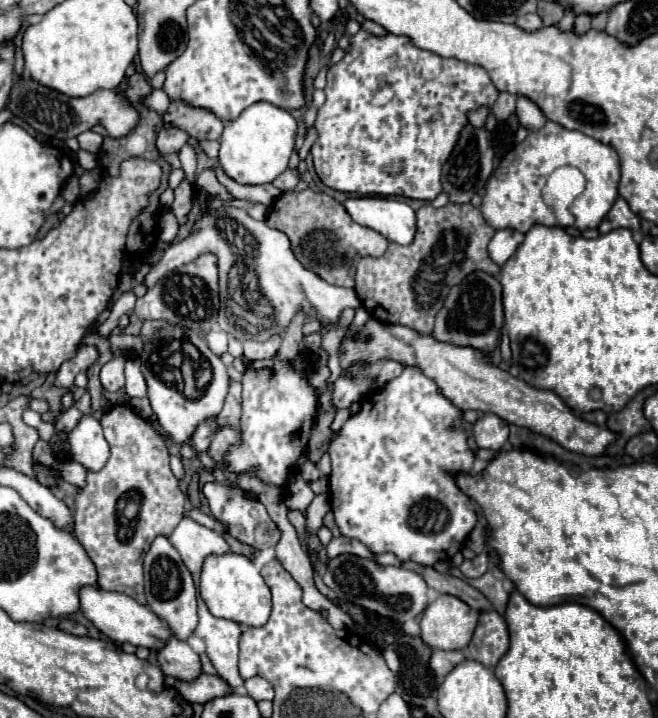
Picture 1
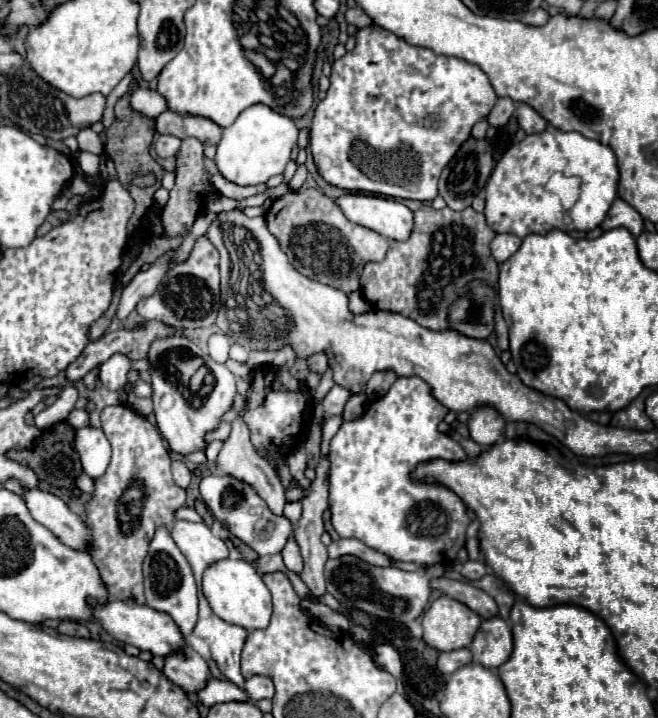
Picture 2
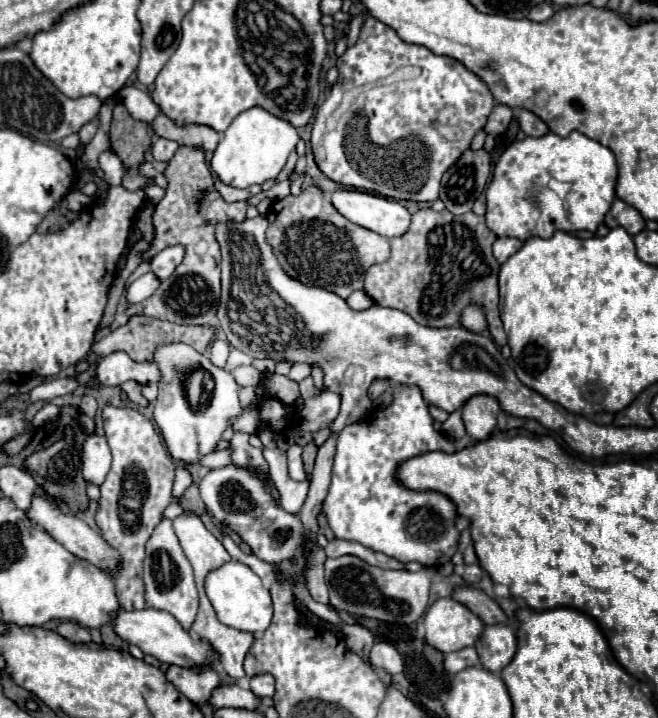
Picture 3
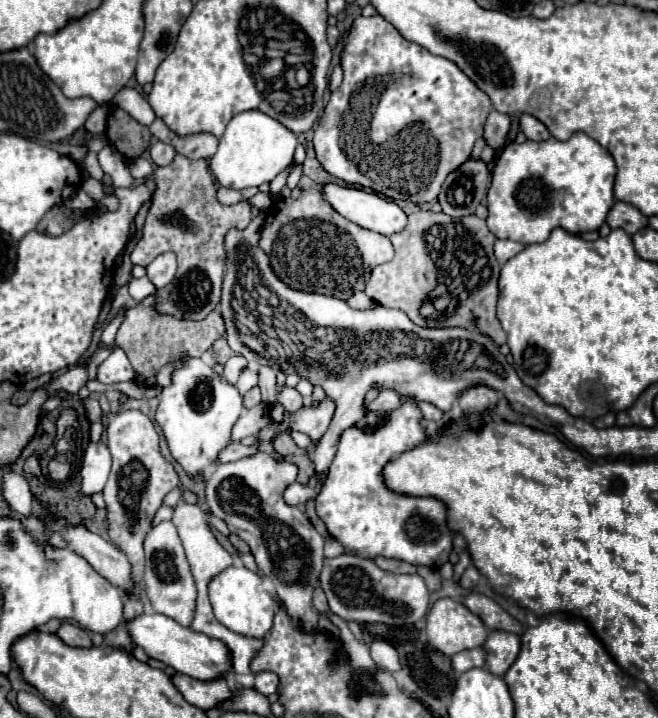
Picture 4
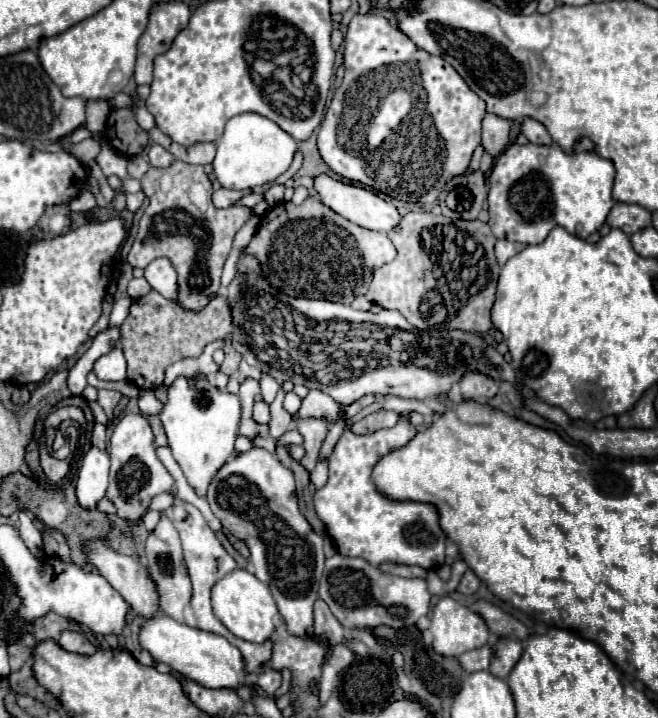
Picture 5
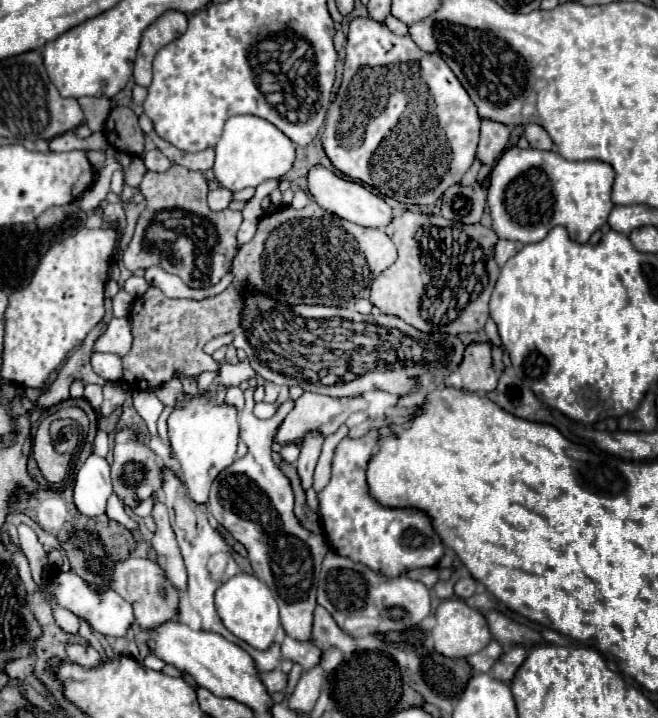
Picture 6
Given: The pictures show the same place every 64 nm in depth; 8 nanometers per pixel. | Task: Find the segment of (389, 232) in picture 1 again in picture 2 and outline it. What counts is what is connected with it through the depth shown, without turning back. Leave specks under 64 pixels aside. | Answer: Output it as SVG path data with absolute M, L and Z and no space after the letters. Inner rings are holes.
M344 194L336 200L344 216L360 226L366 226L388 240L404 242L410 238L414 214L396 198L370 194Z

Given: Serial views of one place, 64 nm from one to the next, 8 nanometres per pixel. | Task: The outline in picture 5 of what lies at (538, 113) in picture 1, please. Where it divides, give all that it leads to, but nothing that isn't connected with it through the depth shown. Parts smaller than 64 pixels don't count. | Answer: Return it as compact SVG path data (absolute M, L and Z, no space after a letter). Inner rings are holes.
M524 118L524 122L522 122L522 134L530 142L534 142L534 144L552 144L552 138L550 138L548 130L538 120Z

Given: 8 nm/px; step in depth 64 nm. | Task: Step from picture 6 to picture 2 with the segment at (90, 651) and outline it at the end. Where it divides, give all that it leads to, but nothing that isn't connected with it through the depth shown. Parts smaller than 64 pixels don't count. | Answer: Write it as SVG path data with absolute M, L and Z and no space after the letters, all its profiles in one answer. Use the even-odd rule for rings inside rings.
M62 620L60 626L58 626L58 630L60 630L62 634L76 636L76 638L88 638L88 636L90 636L90 632L88 632L88 628L86 628L84 624L72 622L72 620Z

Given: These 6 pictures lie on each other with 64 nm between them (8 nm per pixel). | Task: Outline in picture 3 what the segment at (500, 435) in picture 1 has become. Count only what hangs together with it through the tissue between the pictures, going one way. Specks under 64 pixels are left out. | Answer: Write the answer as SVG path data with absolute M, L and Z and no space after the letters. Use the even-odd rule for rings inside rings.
M474 396L464 404L462 416L466 424L466 432L474 442L488 440L498 426L500 406L490 396Z

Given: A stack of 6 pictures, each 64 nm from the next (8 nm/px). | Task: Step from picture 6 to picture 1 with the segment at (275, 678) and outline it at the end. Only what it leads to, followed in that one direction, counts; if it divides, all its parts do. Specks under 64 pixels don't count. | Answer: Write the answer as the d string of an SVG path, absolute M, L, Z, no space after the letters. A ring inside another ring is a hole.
M252 676L252 678L248 678L248 680L244 682L244 688L246 688L246 692L248 692L256 702L260 702L260 700L272 700L272 698L274 698L274 690L272 690L270 682L264 680L262 676Z

